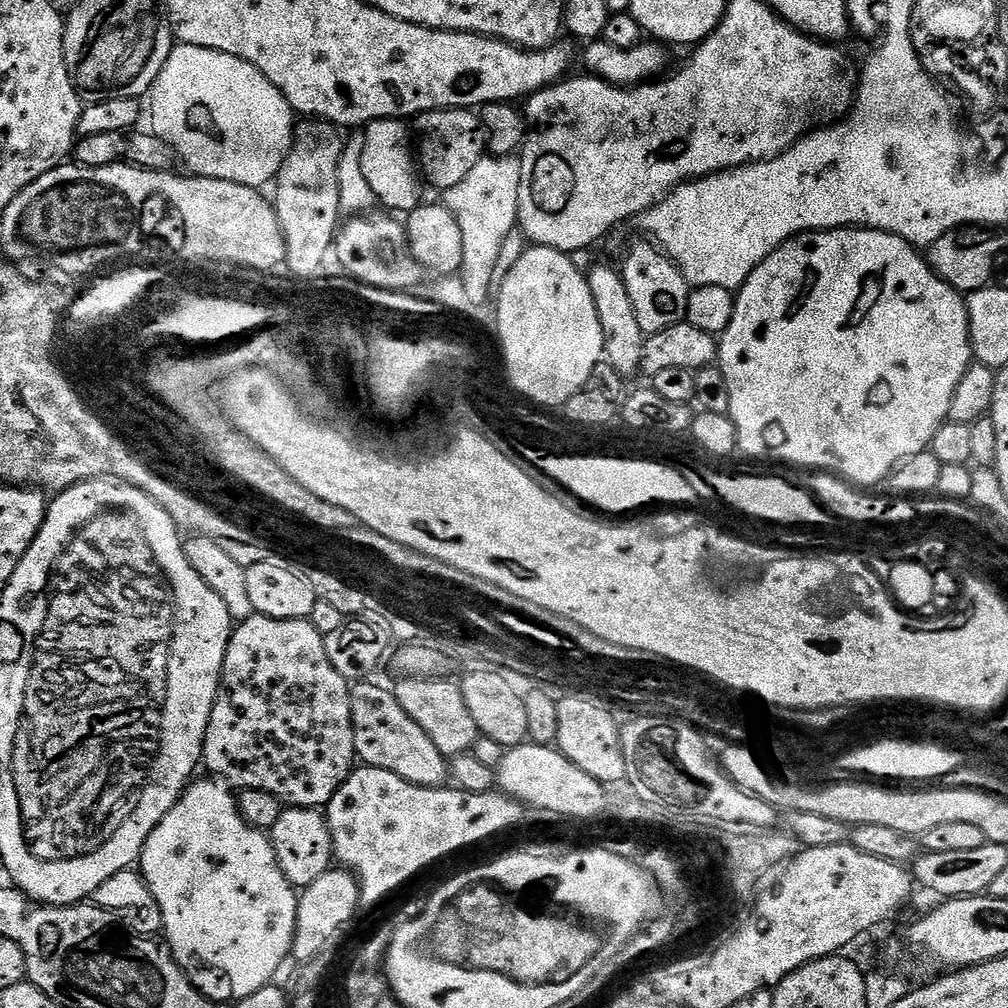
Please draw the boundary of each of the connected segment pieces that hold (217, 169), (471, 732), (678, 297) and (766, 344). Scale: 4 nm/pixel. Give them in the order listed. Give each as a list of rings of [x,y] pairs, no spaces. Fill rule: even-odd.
[[[177,43],[173,47],[170,58],[166,58],[166,66],[162,66],[158,78],[152,84],[150,99],[156,103],[156,128],[154,127],[154,135],[162,138],[162,142],[168,144],[169,149],[175,153],[178,160],[178,155],[180,155],[180,160],[188,167],[185,169],[189,173],[205,176],[206,178],[214,178],[215,180],[234,182],[235,184],[250,186],[257,190],[263,189],[265,187],[263,184],[271,185],[280,173],[280,167],[282,162],[286,162],[286,154],[292,145],[292,135],[296,133],[296,125],[298,123],[297,113],[293,112],[290,102],[286,102],[286,98],[278,90],[278,86],[274,86],[274,82],[270,82],[265,78],[257,68],[250,66],[242,58],[234,58],[234,54],[222,54],[218,50],[206,50],[202,46]]]
[[[405,676],[397,681],[394,691],[398,706],[402,706],[402,710],[406,710],[406,714],[410,714],[410,718],[414,718],[414,722],[418,722],[426,734],[430,734],[430,742],[438,746],[441,754],[451,758],[472,751],[481,735],[457,681],[426,676]]]
[[[640,238],[628,248],[629,256],[622,263],[622,275],[638,326],[642,326],[645,337],[670,330],[670,326],[685,323],[688,318],[688,293],[690,285],[682,270],[655,243]]]
[[[829,228],[827,232],[801,232],[761,262],[735,293],[735,298],[734,318],[730,318],[730,326],[726,326],[718,340],[718,366],[726,378],[726,386],[730,386],[728,415],[736,427],[736,442],[741,453],[769,452],[771,456],[788,456],[788,460],[804,460],[804,464],[840,468],[840,472],[848,472],[852,480],[880,480],[900,456],[908,460],[911,458],[908,452],[930,448],[934,434],[948,420],[954,390],[958,390],[958,384],[974,363],[967,299],[928,265],[915,246],[882,230]]]

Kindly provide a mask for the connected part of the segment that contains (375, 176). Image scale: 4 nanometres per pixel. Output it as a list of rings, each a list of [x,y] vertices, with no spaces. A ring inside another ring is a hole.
[[[378,119],[368,124],[364,130],[365,146],[361,158],[362,172],[377,201],[384,204],[387,211],[401,214],[412,212],[424,200],[424,182],[414,155],[412,136],[405,124],[401,119]]]

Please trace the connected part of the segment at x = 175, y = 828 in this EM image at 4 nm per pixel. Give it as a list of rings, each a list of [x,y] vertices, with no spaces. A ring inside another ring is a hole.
[[[216,778],[207,779],[197,779],[189,784],[187,790],[180,795],[179,802],[170,810],[170,814],[162,818],[162,822],[152,831],[146,842],[144,853],[140,855],[138,861],[138,868],[144,881],[150,886],[155,907],[157,909],[160,907],[160,916],[164,919],[164,932],[168,935],[166,943],[172,950],[172,957],[180,963],[180,969],[188,975],[188,979],[203,996],[209,996],[211,1000],[217,1002],[223,1000],[239,1002],[250,994],[262,990],[267,984],[273,983],[277,979],[276,971],[283,966],[284,959],[287,961],[291,957],[292,943],[296,941],[296,926],[300,922],[298,892],[282,872],[269,833],[246,823],[240,813],[237,797],[229,785]]]

